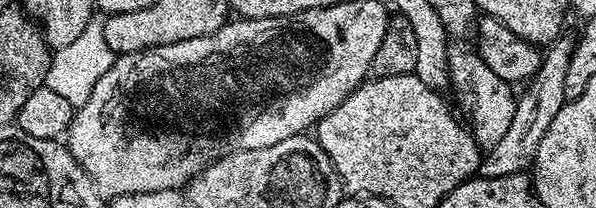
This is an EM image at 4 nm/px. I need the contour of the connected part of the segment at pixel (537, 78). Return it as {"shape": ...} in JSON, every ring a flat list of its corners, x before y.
{"shape":[[558,35,552,41,554,44,549,49,547,47,544,49,539,70,520,89,515,114,511,117,511,126,507,129,507,134,503,134,502,140,482,155,481,163,477,166,478,176,507,178,528,173,532,169,533,159,539,150,539,142,543,142,543,134,547,134,551,122,555,122,555,114,563,110,566,102,567,66,571,66,571,58,577,49,578,37,565,35]]}

